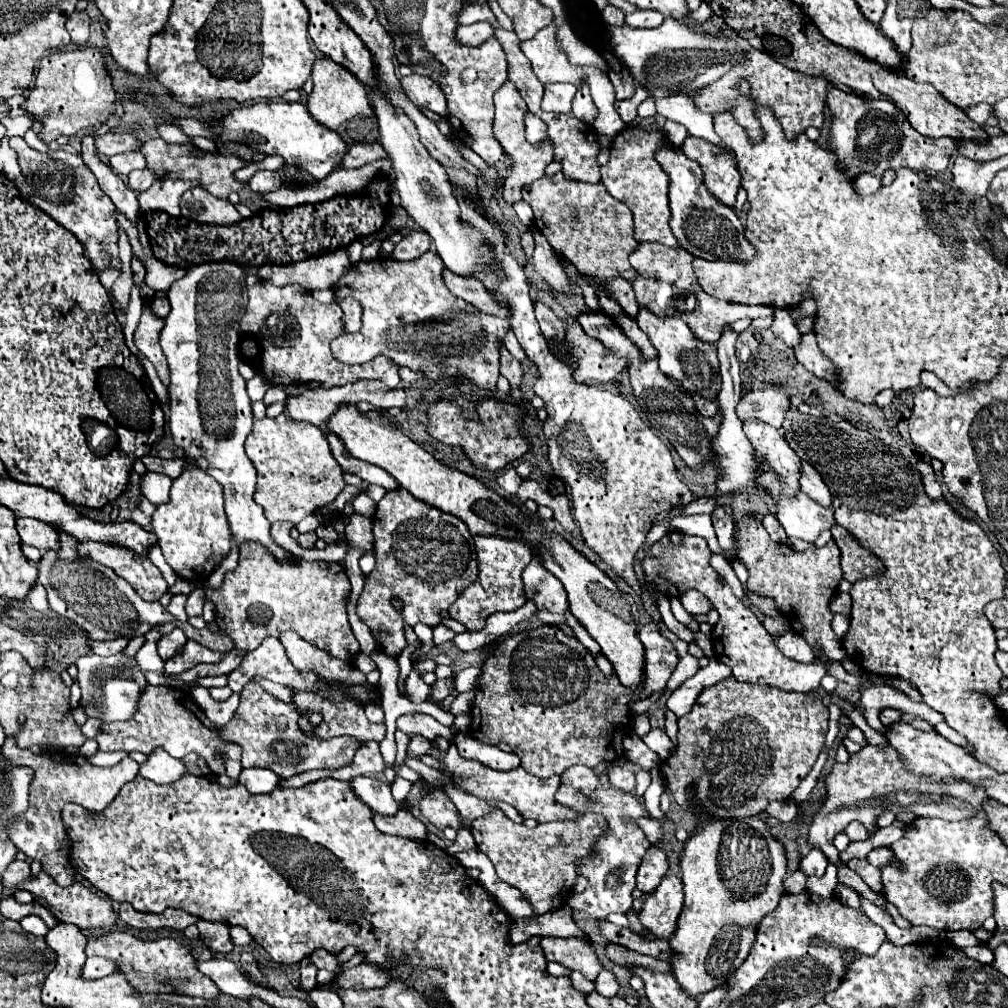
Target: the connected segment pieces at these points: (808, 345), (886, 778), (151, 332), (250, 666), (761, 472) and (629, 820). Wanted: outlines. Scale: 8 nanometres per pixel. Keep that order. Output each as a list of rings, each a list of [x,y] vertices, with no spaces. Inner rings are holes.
[[[803,334],[801,342],[793,348],[795,350],[795,358],[815,376],[825,378],[827,370],[833,370],[831,362],[827,362],[827,358],[823,358],[823,354],[819,354],[819,346],[815,340],[815,334]]]
[[[865,746],[863,750],[851,754],[847,764],[835,762],[831,772],[825,778],[825,800],[811,818],[807,842],[811,848],[817,848],[825,854],[829,864],[837,864],[837,868],[847,866],[847,862],[841,862],[839,850],[833,844],[835,834],[839,834],[849,822],[857,820],[857,816],[865,816],[865,826],[869,832],[877,832],[877,818],[883,812],[903,814],[911,812],[917,818],[941,818],[947,822],[971,818],[977,812],[983,810],[983,804],[987,800],[987,794],[981,788],[973,788],[967,782],[949,782],[949,784],[937,784],[927,782],[927,778],[915,778],[909,770],[905,770],[903,762],[899,762],[899,756],[891,746],[875,748]]]
[[[141,314],[139,326],[135,330],[135,344],[137,348],[153,362],[163,386],[169,386],[169,368],[167,358],[159,346],[159,332],[163,328],[163,318],[155,314]]]
[[[267,638],[263,644],[253,650],[251,654],[245,654],[243,662],[239,664],[237,670],[229,674],[229,688],[233,692],[241,692],[243,686],[253,678],[253,676],[263,676],[271,682],[283,684],[283,686],[293,686],[297,690],[317,690],[323,686],[315,686],[315,674],[299,674],[293,664],[289,662],[281,642],[277,638]]]
[[[747,420],[743,422],[743,430],[753,446],[753,456],[757,462],[757,470],[755,470],[755,486],[757,492],[769,492],[775,498],[783,498],[783,496],[797,496],[801,492],[801,458],[791,450],[791,446],[787,444],[787,440],[779,434],[779,430],[775,430],[773,426],[767,426],[765,422],[759,420]]]
[[[571,766],[561,776],[563,786],[559,788],[559,802],[571,806],[573,810],[583,812],[599,812],[607,818],[609,830],[599,840],[599,846],[595,846],[595,854],[587,858],[587,862],[581,862],[579,874],[589,878],[589,886],[581,896],[571,896],[569,906],[577,912],[585,912],[593,918],[607,918],[609,914],[627,914],[633,908],[631,892],[635,890],[635,874],[637,866],[651,846],[645,832],[633,824],[635,818],[647,816],[647,810],[639,802],[637,796],[631,796],[629,792],[623,792],[619,788],[613,788],[607,780],[607,774],[595,776],[593,768],[589,766]]]

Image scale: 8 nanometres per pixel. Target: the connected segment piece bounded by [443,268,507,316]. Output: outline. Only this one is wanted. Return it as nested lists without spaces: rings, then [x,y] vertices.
[[[443,268],[443,282],[451,294],[463,298],[465,302],[469,302],[473,306],[479,306],[479,310],[483,310],[487,314],[495,314],[495,316],[507,316],[507,306],[499,306],[499,302],[495,302],[487,294],[487,290],[481,286],[479,280],[459,276],[459,274],[453,274],[451,270]]]

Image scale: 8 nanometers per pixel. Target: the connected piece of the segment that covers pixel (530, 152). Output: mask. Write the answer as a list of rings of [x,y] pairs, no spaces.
[[[507,82],[503,84],[497,92],[495,92],[495,124],[493,124],[493,134],[495,138],[501,142],[501,146],[507,150],[507,154],[513,158],[513,168],[507,174],[507,178],[503,180],[503,200],[513,206],[515,202],[521,202],[521,188],[525,186],[525,182],[533,182],[539,180],[547,168],[547,164],[551,164],[553,160],[553,150],[551,150],[551,142],[543,142],[543,146],[531,146],[525,142],[525,102],[521,98],[521,94],[515,90],[515,84]]]

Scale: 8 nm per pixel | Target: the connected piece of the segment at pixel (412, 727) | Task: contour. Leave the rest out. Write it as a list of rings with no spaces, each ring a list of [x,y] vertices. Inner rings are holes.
[[[403,714],[397,720],[397,730],[405,732],[407,736],[423,736],[427,740],[433,740],[435,736],[445,736],[447,738],[447,728],[441,726],[433,716],[427,714]]]

